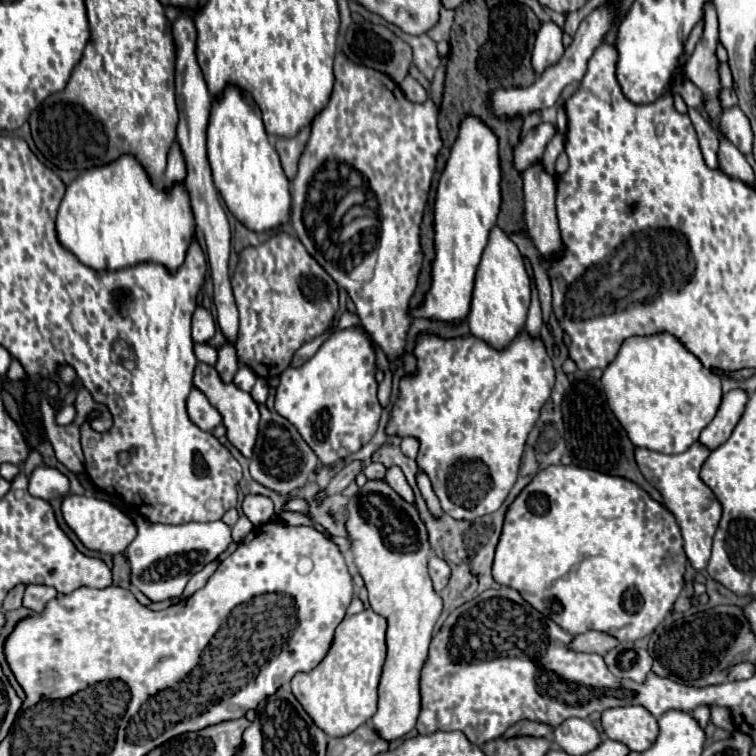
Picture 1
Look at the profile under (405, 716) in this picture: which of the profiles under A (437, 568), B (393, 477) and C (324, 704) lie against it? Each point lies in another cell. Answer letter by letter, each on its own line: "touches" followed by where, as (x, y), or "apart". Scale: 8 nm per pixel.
A: touches (430, 576)
B: touches (396, 492)
C: touches (384, 660)

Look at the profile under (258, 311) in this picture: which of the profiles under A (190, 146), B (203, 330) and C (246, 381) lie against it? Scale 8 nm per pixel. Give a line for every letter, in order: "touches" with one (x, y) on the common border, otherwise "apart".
A: touches (236, 308)
B: apart
C: touches (250, 368)

